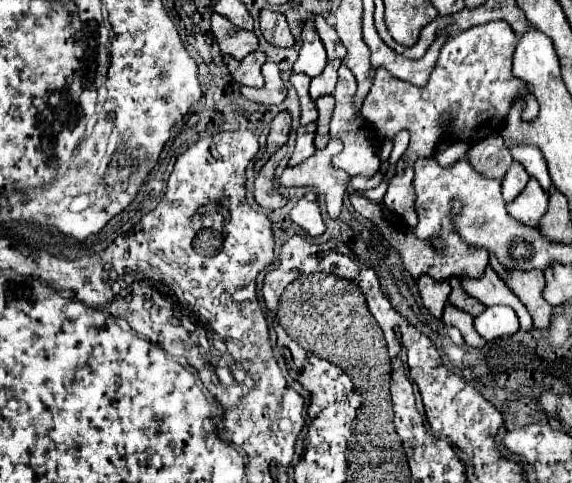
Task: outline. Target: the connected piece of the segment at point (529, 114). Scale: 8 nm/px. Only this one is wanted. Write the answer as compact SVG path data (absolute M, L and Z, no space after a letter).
M528 92L526 96L524 96L524 110L522 110L522 120L524 122L530 122L530 120L534 120L538 116L538 102L536 102L536 98Z

